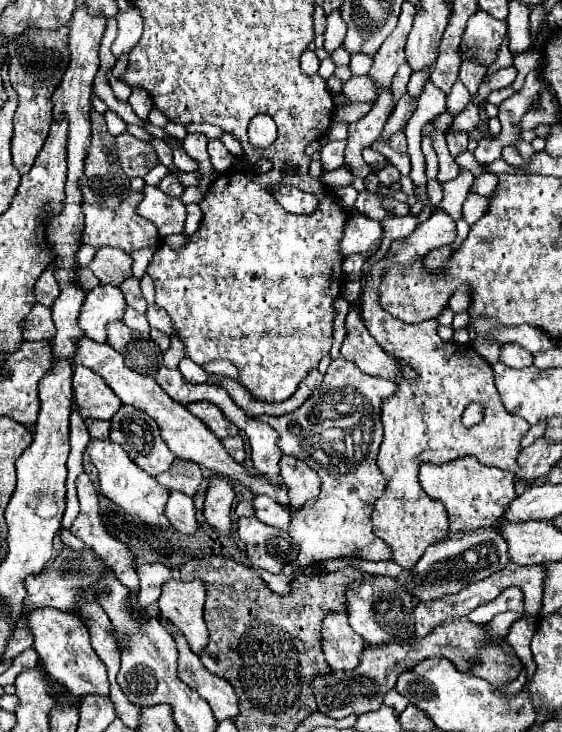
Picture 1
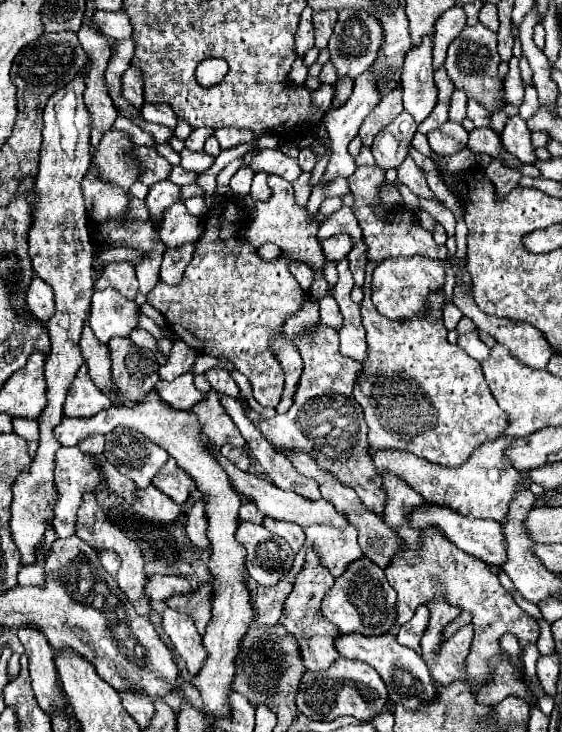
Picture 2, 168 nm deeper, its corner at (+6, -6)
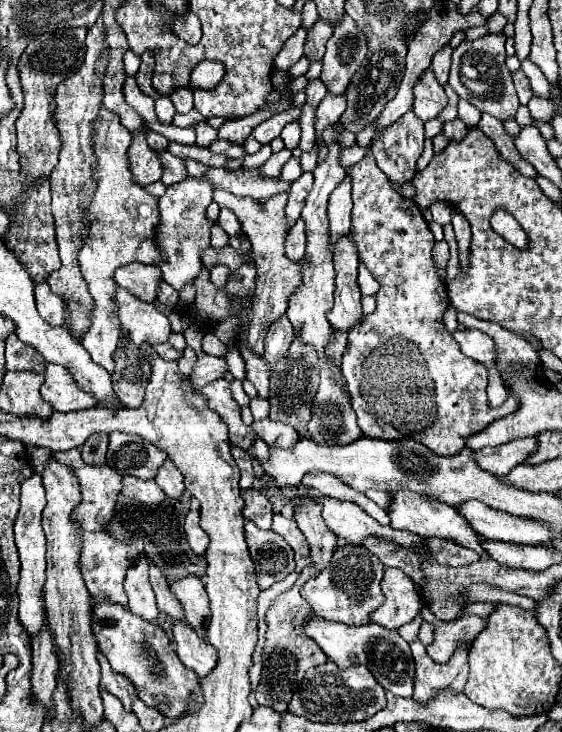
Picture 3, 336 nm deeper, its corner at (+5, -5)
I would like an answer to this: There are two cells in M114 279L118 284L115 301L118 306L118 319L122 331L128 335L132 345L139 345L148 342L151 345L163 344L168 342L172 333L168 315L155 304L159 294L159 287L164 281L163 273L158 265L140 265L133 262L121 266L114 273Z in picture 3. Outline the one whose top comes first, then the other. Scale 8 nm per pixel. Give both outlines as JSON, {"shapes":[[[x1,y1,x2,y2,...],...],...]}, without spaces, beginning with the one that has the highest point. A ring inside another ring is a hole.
{"shapes":[[[133,262,121,266,114,273,114,279,118,287,128,290,134,296,143,299,143,302,157,301,159,287,164,281,163,273,158,265,140,265]],[[118,287,115,295,118,319,122,331,128,335,132,345,148,342,151,345,168,342,172,333,168,315,154,302,143,302,127,289]]]}

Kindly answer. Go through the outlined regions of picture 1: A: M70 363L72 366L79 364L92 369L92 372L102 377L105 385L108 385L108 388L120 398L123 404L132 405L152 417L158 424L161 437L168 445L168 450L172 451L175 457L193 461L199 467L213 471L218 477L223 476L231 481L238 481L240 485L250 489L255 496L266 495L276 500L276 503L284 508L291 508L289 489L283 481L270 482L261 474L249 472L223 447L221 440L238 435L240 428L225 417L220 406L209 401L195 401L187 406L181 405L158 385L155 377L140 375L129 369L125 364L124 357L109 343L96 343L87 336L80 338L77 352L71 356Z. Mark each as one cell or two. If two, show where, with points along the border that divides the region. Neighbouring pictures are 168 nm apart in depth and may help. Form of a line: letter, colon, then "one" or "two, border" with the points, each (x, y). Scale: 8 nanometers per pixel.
A: two, border (185, 408), (195, 415), (220, 440)

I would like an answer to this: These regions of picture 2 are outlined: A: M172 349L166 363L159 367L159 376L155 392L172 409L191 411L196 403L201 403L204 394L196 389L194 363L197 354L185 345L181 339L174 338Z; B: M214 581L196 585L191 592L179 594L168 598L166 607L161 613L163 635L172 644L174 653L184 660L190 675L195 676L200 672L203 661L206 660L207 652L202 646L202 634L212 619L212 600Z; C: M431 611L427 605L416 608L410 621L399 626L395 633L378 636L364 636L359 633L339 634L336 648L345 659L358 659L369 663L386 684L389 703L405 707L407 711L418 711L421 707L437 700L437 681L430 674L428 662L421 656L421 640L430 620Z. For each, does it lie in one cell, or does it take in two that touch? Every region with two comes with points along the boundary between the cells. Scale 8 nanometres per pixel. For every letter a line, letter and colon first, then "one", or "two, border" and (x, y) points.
A: two, border (192, 371), (183, 372), (171, 380), (160, 378)
B: two, border (168, 607), (170, 606), (188, 613), (193, 619), (196, 629), (201, 634)
C: two, border (395, 633), (395, 638), (399, 642), (419, 652)

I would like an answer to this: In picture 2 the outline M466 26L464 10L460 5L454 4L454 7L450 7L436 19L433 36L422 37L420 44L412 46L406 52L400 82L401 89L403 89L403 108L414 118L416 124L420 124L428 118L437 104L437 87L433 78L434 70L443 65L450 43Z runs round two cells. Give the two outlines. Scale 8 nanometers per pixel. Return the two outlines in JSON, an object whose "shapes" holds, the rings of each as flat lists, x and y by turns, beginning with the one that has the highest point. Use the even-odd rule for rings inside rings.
{"shapes":[[[454,4,454,7,444,11,436,19,433,33,433,67,435,69,443,65,450,43,466,26,466,15,458,4]],[[433,36,422,37,421,43,406,52,401,72,403,108,416,124,428,118,437,104,437,87,433,73]]]}

